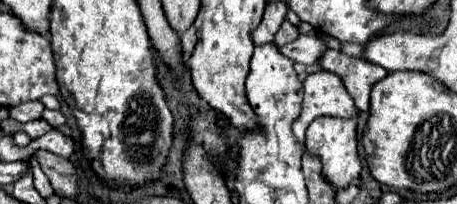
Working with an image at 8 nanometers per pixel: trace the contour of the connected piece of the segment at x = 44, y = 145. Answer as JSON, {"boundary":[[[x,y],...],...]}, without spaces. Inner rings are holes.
{"boundary":[[[51,129],[49,133],[45,133],[43,137],[31,141],[29,145],[31,151],[37,151],[37,149],[45,149],[45,151],[51,151],[55,155],[61,155],[61,157],[69,158],[75,151],[75,141],[67,135],[63,135],[59,129]]]}

